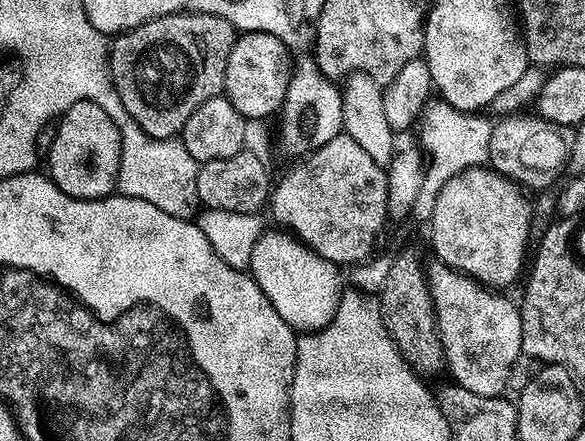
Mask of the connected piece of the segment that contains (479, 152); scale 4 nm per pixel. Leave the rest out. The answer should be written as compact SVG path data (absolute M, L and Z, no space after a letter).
M433 99L428 102L418 123L418 142L421 150L427 155L427 161L423 184L420 185L411 214L415 220L426 223L432 219L437 198L452 178L456 178L464 170L481 168L487 164L492 126L493 122L484 118L483 114L454 108L446 100Z

